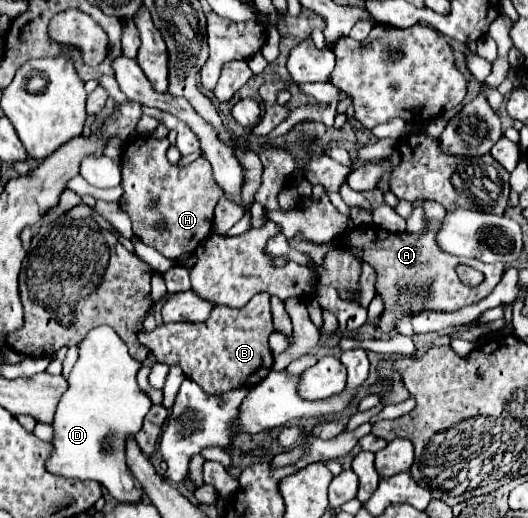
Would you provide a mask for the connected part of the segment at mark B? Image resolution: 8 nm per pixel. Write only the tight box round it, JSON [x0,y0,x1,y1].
[138,294,274,396]

